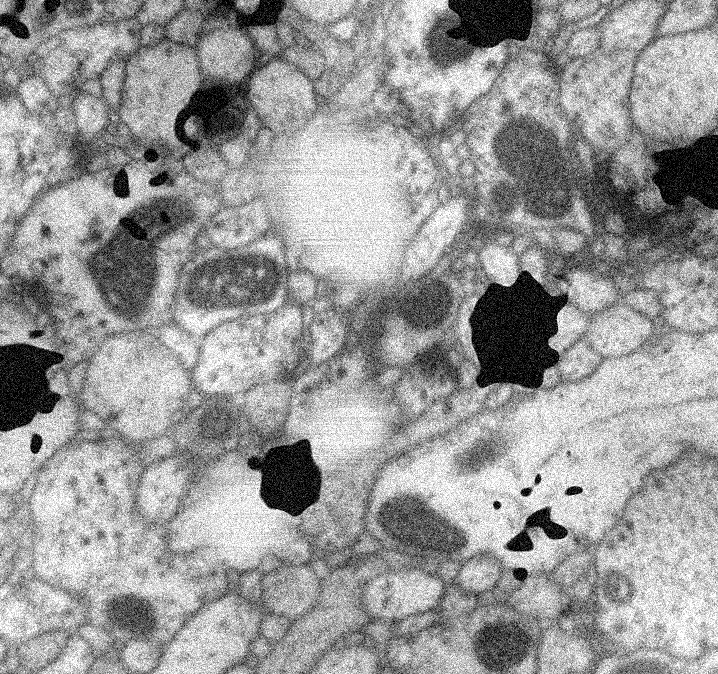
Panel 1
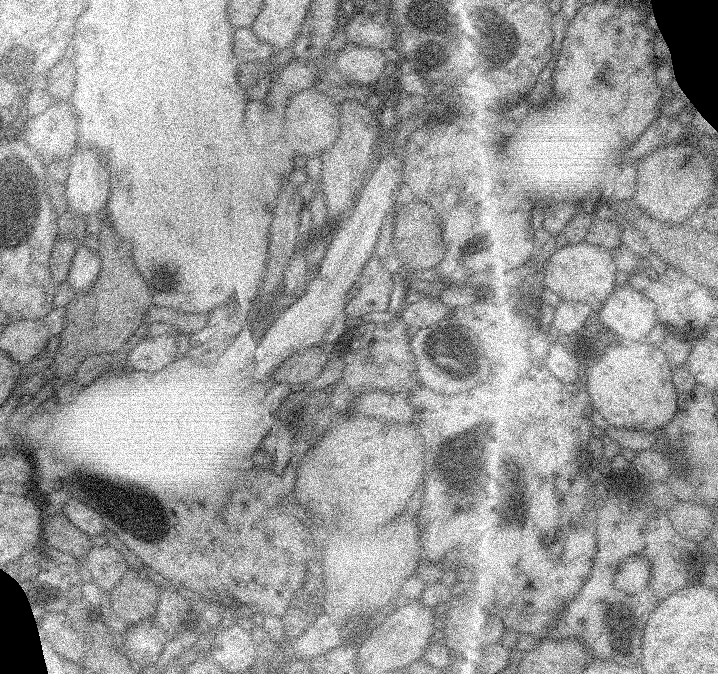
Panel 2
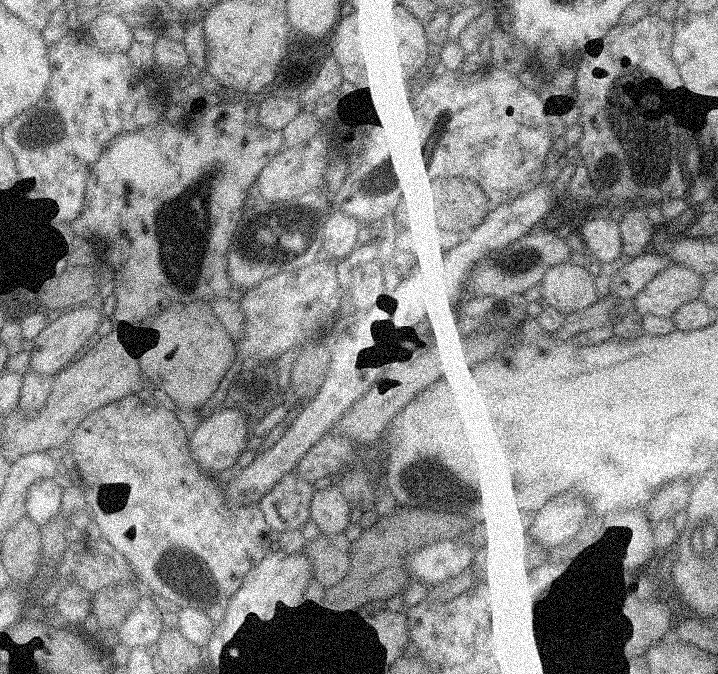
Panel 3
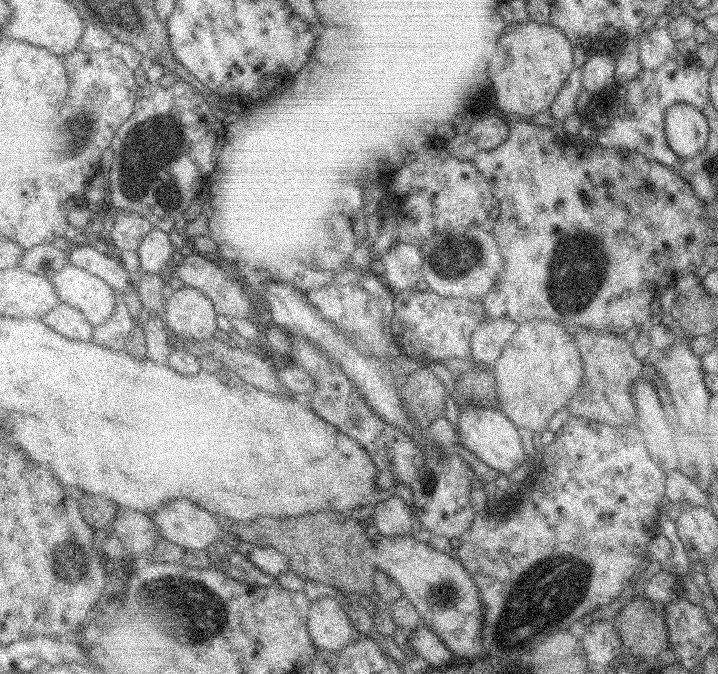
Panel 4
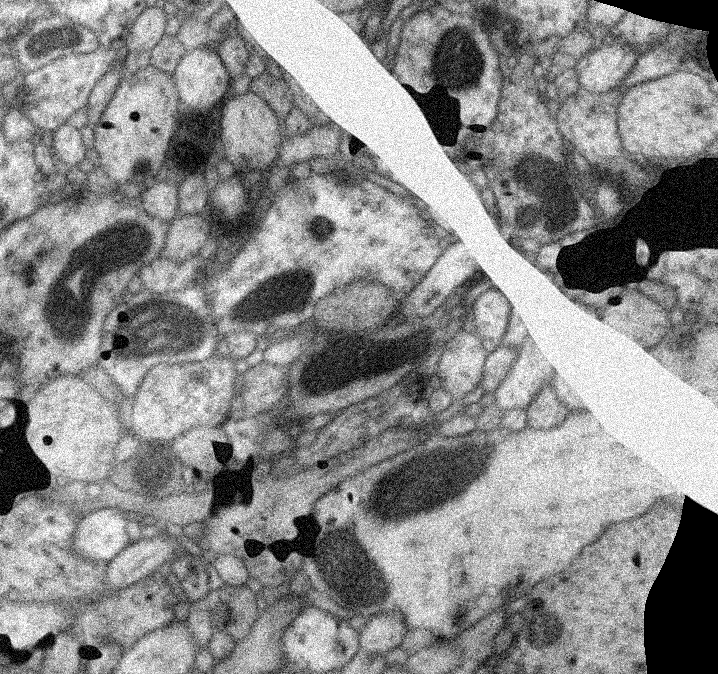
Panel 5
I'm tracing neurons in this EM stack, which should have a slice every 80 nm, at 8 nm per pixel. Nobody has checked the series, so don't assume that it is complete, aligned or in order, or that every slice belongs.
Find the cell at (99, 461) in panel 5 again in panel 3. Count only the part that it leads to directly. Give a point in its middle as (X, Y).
(186, 351)

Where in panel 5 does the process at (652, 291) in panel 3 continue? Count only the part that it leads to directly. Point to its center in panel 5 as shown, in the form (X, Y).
(533, 366)

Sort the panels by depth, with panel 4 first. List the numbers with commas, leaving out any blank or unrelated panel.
4, 2, 3, 1, 5

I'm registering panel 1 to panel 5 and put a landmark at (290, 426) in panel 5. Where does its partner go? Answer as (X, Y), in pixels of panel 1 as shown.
(349, 387)

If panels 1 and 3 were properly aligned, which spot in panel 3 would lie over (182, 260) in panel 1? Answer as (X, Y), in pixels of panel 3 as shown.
(229, 215)

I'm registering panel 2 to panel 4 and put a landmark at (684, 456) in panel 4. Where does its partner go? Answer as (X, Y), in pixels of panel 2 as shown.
(304, 633)

